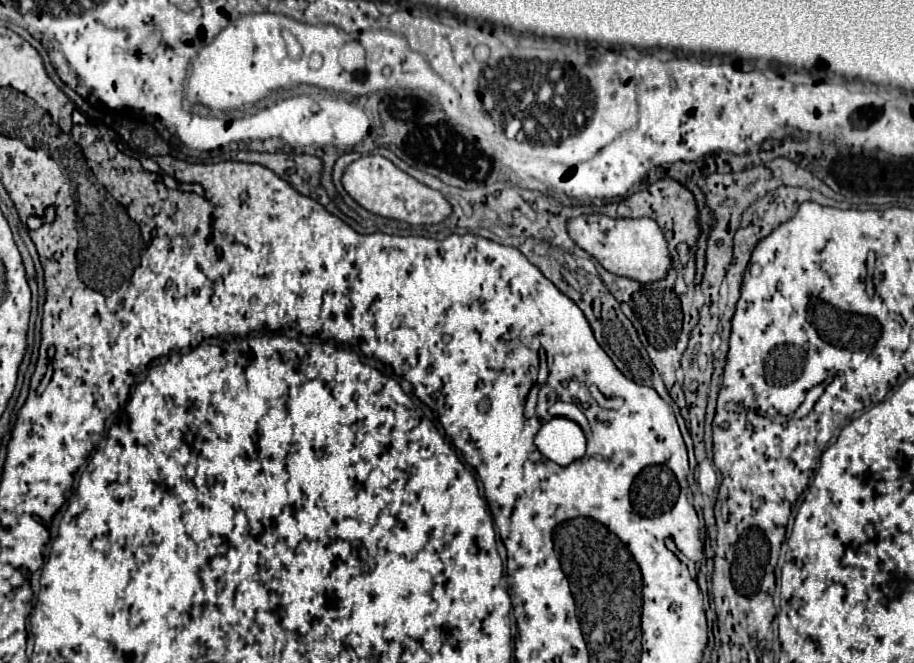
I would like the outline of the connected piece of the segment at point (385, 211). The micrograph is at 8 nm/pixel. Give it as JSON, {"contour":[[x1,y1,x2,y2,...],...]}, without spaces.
{"contour":[[368,155,354,161,346,169,342,183,350,197,354,197,370,213,404,221,408,225,436,225,452,213,452,205,440,191,416,181,382,155]]}

